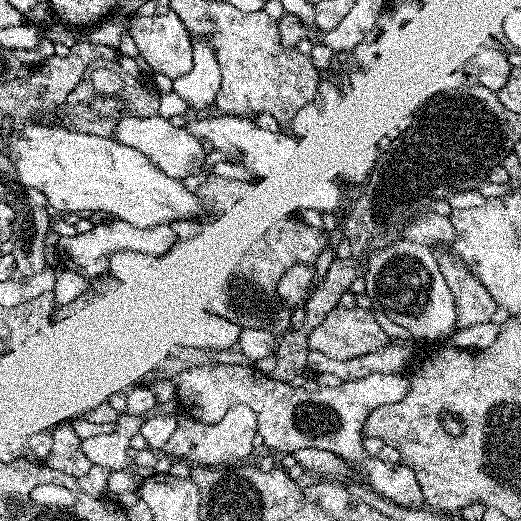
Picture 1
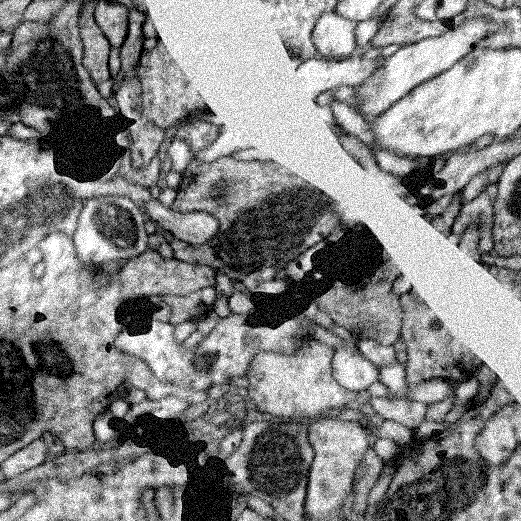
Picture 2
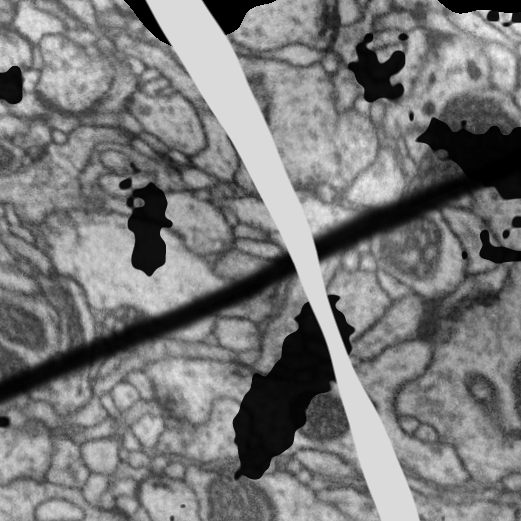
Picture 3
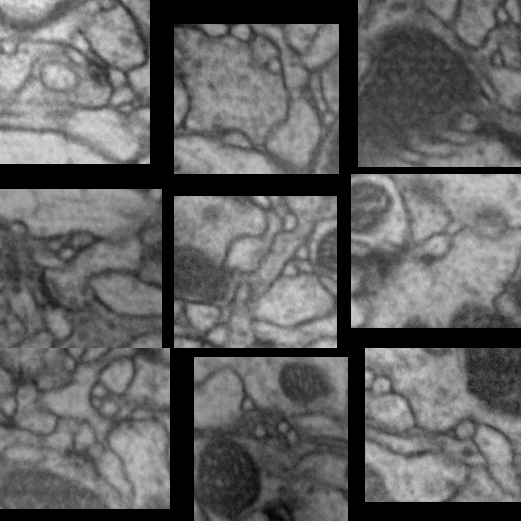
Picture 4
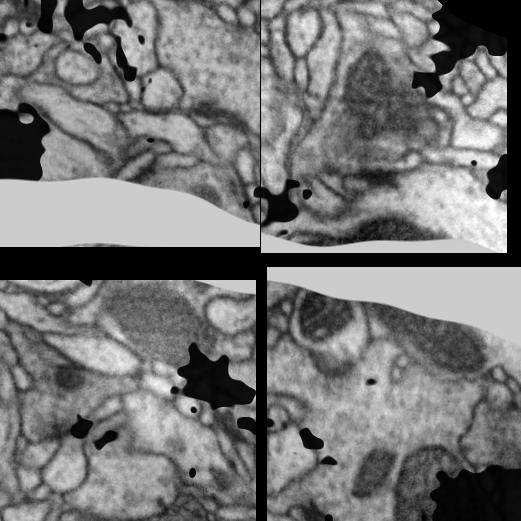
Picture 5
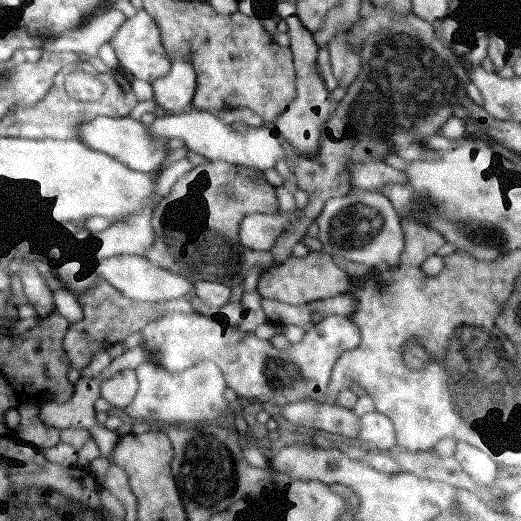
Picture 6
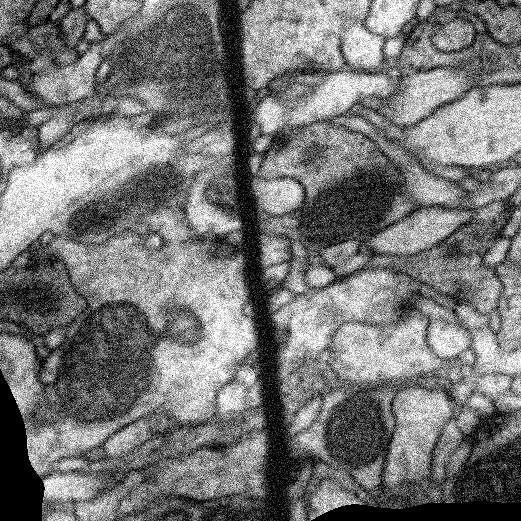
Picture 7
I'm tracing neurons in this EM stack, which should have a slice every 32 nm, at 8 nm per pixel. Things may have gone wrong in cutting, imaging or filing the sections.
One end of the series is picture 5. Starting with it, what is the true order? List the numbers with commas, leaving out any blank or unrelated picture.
5, 2, 7, 6, 4, 1, 3

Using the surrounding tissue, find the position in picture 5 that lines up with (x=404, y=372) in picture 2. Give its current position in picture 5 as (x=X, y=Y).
(x=18, y=474)

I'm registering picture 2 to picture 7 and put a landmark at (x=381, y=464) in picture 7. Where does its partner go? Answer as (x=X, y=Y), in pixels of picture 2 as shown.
(x=300, y=494)

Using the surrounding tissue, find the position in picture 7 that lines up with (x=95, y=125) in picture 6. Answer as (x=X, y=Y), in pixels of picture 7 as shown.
(x=446, y=75)

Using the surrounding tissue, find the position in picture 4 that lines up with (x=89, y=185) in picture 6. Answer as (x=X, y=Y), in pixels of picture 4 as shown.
(x=77, y=200)

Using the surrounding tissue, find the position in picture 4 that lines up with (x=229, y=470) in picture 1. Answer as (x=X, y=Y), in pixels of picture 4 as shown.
(x=218, y=434)

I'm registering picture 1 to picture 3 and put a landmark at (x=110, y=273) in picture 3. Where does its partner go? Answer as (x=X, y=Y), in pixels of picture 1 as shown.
(x=80, y=184)

